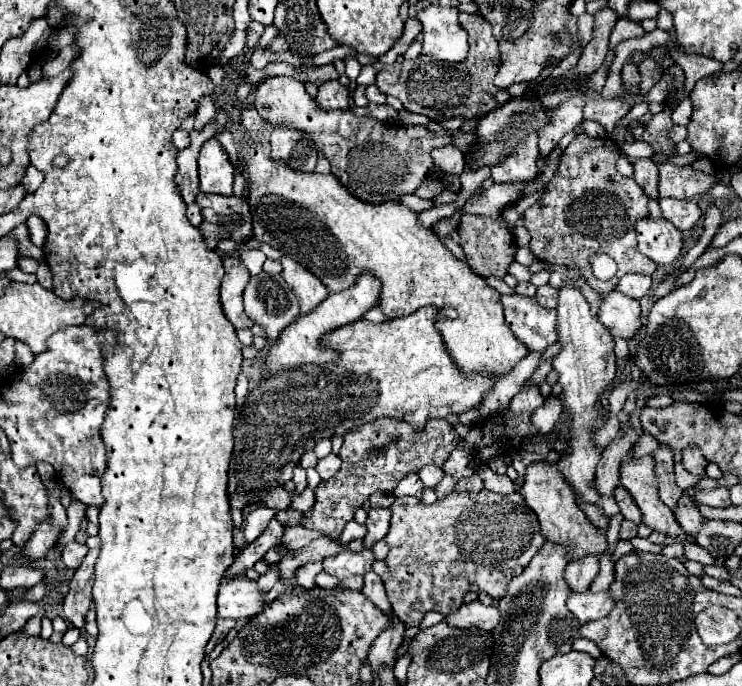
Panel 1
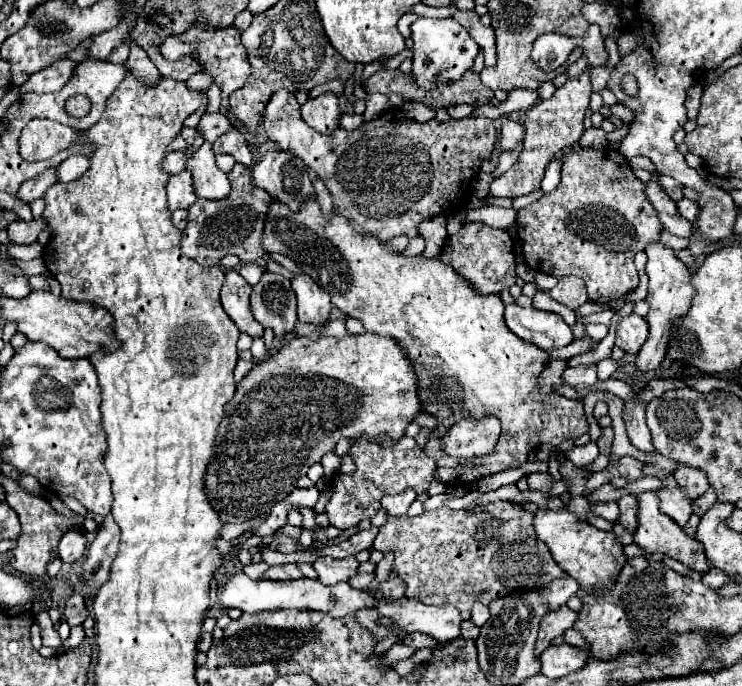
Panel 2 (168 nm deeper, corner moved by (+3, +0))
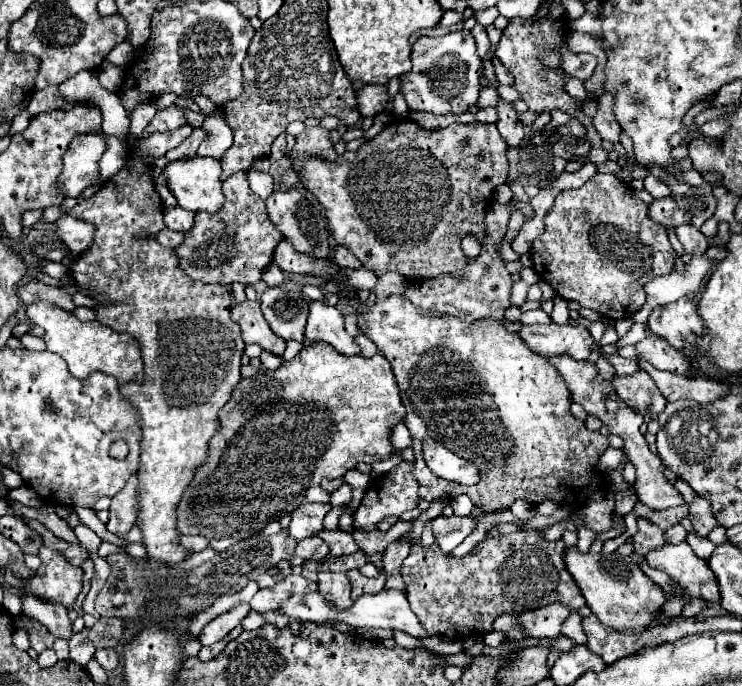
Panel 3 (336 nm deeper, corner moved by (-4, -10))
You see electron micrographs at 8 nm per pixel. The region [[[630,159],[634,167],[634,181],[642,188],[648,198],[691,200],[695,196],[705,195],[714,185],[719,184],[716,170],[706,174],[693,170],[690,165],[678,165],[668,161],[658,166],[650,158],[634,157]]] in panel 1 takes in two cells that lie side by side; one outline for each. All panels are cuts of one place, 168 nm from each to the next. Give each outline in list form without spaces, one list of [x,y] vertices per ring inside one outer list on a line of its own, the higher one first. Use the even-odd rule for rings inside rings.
[[[630,158],[634,167],[634,181],[648,198],[659,198],[659,166],[650,158]]]
[[[664,162],[659,165],[659,198],[691,200],[719,184],[718,178],[716,170],[706,174],[693,170],[690,165]]]

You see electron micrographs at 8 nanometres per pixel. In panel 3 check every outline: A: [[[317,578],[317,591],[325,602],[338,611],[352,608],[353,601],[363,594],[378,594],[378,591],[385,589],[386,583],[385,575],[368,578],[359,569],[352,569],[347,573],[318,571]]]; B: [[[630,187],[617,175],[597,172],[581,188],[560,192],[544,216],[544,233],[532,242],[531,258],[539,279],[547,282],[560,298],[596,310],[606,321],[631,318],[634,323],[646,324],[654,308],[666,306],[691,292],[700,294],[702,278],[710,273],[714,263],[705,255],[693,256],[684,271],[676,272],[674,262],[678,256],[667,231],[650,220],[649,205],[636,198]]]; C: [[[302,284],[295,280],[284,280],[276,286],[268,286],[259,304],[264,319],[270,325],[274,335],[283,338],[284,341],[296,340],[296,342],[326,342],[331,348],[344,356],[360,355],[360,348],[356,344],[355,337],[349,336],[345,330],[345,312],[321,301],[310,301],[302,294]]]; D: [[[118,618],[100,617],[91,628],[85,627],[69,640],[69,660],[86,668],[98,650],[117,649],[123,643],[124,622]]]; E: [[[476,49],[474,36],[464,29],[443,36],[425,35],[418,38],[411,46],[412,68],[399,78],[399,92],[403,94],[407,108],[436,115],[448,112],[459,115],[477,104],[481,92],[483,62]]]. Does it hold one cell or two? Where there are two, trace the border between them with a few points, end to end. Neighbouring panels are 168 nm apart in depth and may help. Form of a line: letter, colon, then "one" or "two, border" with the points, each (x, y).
A: two, border (346, 573), (345, 576), (350, 586), (350, 597), (353, 600)
B: two, border (674, 271), (653, 277), (644, 286), (644, 302), (633, 314), (632, 318)
C: two, border (310, 301), (304, 326), (305, 340)
D: one
E: one

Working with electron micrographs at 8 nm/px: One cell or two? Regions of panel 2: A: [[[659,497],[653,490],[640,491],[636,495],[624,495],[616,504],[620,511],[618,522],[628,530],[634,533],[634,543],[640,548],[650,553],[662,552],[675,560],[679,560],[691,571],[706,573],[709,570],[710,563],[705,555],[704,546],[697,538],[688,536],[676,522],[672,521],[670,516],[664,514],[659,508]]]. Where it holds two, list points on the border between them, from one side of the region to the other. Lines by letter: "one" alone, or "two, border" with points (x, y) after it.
A: two, border (636, 495), (637, 524), (634, 532)

